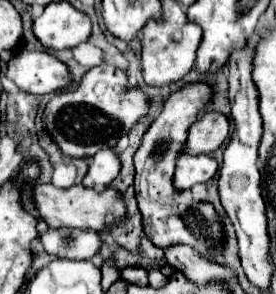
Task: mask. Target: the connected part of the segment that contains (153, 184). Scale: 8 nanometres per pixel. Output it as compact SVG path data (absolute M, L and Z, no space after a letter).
M204 81L188 83L180 91L172 93L164 103L162 113L152 121L150 129L142 137L142 145L134 155L136 165L136 199L144 221L146 237L160 249L168 249L172 245L190 245L202 257L216 257L224 251L224 225L222 217L216 213L212 203L194 201L192 191L178 191L174 187L174 165L176 157L182 153L188 129L198 119L200 111L212 99L212 87Z

